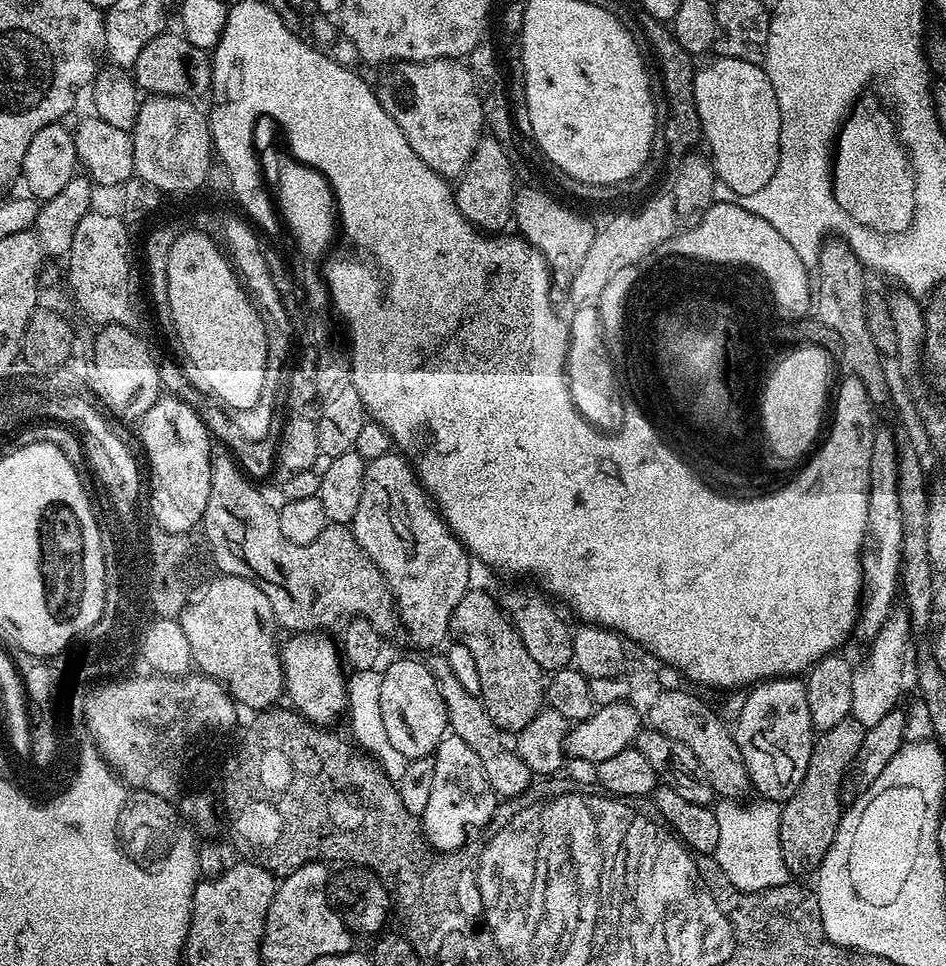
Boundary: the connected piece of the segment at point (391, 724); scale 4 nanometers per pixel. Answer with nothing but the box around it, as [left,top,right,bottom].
[380,660,449,760]

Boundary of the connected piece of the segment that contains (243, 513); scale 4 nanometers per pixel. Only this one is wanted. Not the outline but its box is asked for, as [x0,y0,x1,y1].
[202,454,398,638]

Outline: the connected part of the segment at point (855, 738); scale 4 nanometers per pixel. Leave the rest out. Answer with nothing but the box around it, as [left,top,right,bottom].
[778,715,865,878]

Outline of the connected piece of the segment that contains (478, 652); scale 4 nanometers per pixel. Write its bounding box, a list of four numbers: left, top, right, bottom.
[448,590,546,734]

